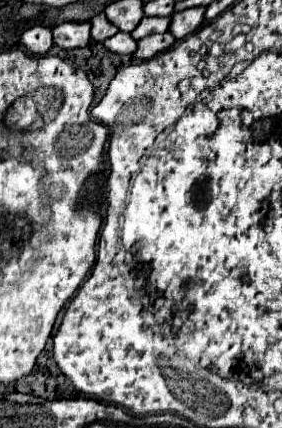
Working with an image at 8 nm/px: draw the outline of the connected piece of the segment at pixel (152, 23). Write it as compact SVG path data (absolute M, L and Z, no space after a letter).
M144 16L142 22L136 26L136 30L132 32L132 36L136 40L140 40L140 38L156 34L156 32L166 32L170 22L172 22L172 18L148 18L148 16Z

